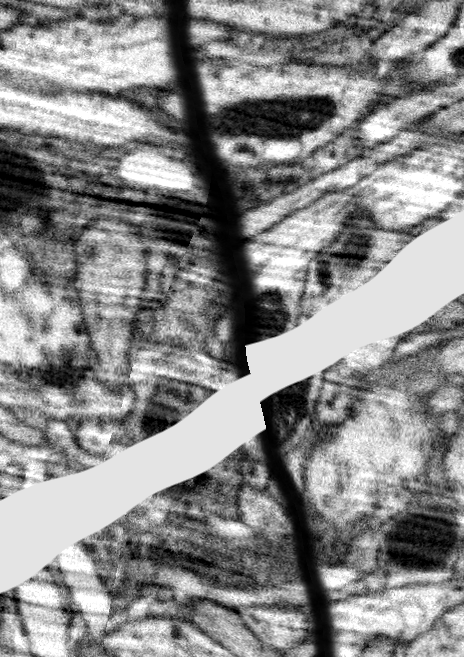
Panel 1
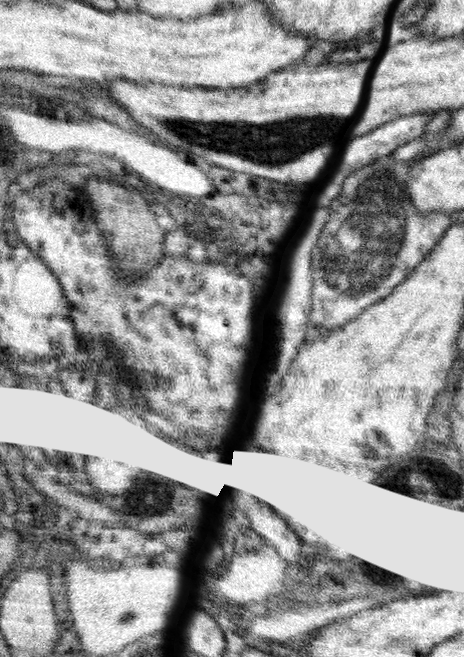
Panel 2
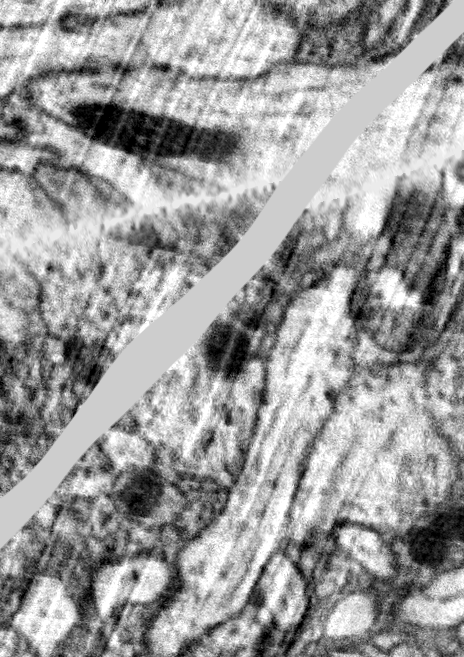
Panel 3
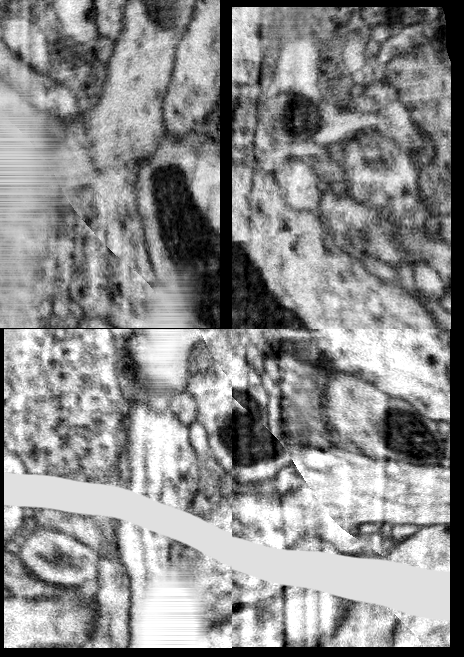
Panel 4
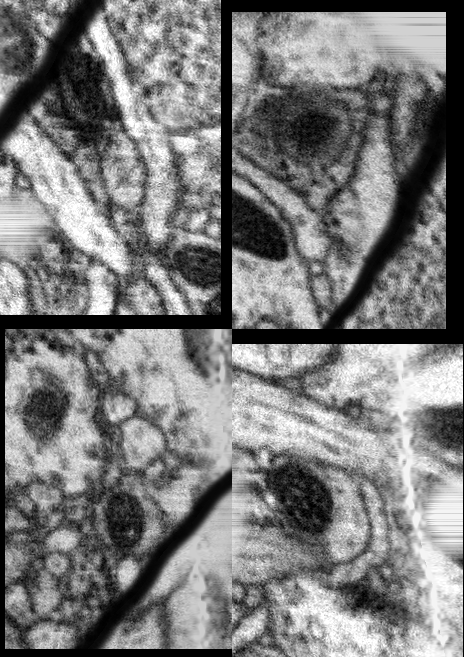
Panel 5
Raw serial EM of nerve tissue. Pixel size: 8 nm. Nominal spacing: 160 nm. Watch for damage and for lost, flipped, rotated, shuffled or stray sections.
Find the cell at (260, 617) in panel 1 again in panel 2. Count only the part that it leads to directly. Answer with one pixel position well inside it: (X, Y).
(202, 634)

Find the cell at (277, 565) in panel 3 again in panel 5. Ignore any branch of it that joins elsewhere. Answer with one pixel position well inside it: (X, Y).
(10, 295)

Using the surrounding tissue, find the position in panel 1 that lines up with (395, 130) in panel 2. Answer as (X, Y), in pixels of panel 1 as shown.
(377, 133)

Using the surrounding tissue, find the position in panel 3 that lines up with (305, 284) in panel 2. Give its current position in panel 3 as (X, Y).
(357, 331)

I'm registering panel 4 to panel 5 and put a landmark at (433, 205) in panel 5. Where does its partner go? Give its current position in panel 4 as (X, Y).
(19, 466)

